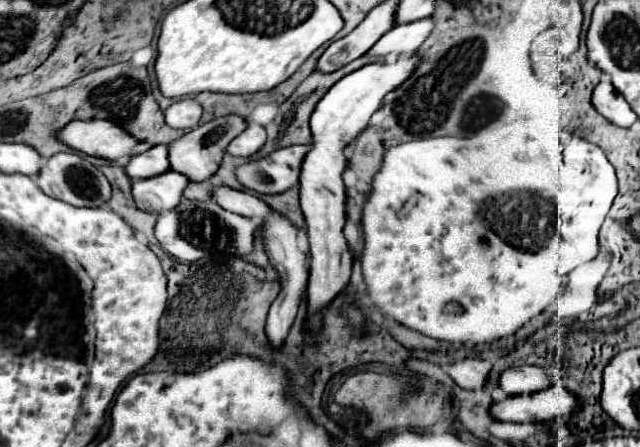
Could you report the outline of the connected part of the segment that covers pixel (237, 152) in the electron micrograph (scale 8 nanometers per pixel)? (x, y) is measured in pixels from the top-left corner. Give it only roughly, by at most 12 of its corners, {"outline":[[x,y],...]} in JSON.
{"outline":[[250,121],[228,145],[234,157],[252,157],[266,143],[266,129]]}

